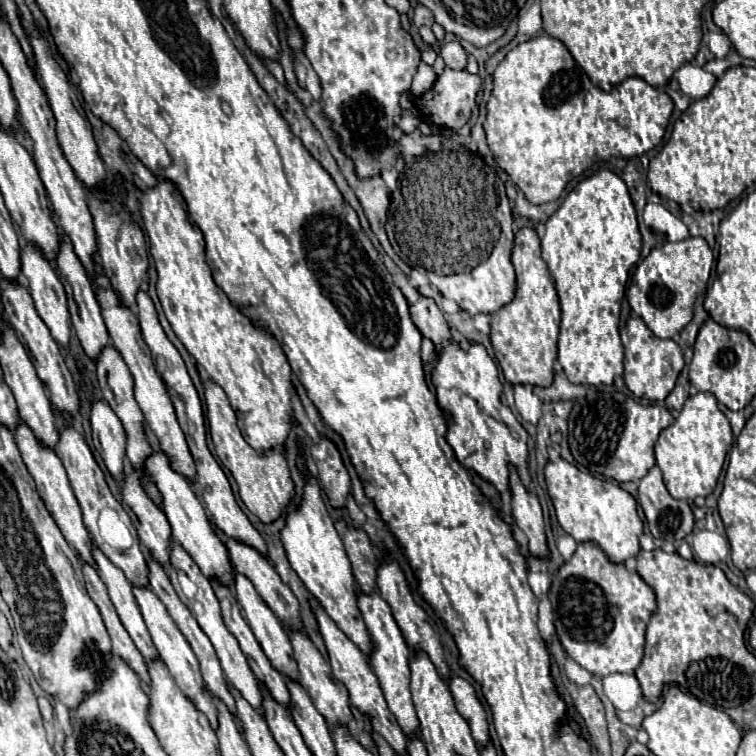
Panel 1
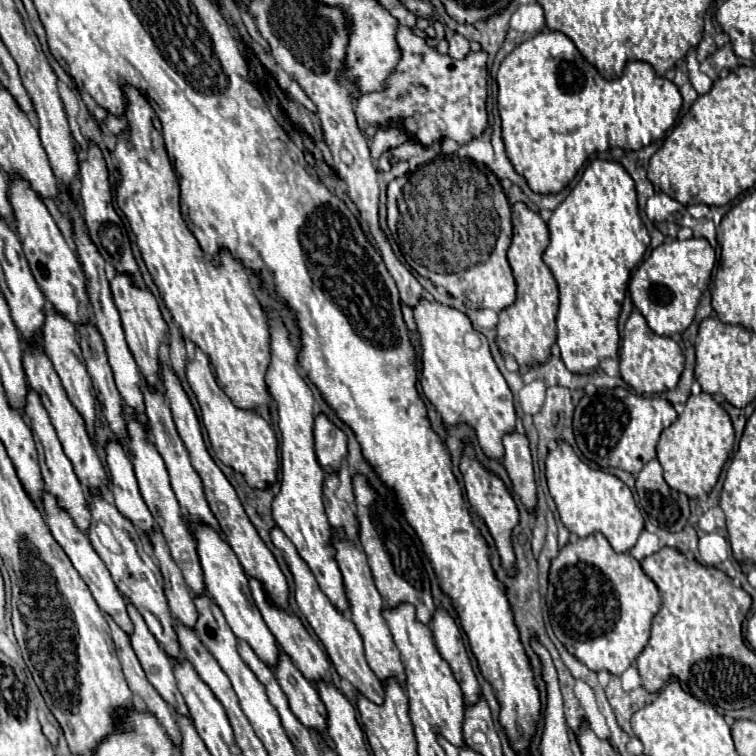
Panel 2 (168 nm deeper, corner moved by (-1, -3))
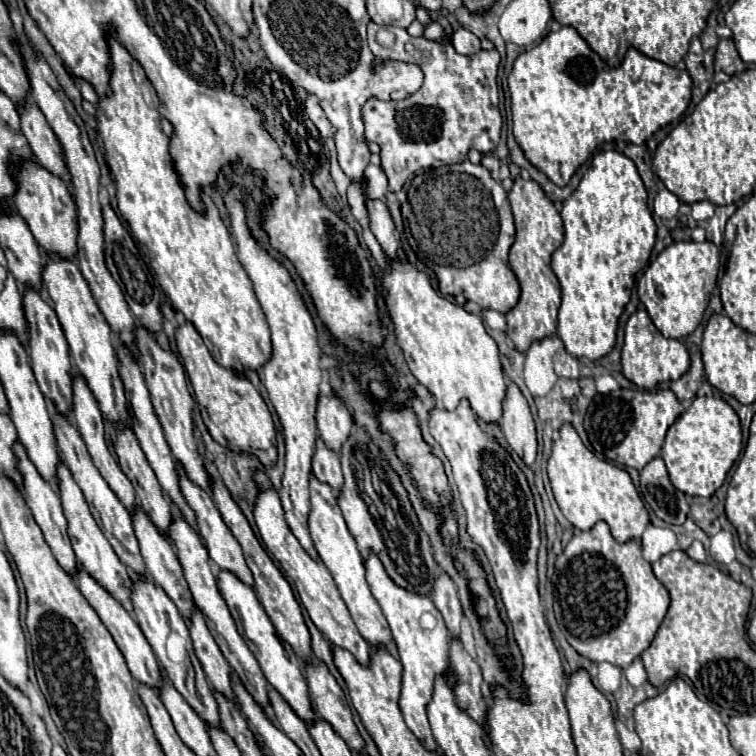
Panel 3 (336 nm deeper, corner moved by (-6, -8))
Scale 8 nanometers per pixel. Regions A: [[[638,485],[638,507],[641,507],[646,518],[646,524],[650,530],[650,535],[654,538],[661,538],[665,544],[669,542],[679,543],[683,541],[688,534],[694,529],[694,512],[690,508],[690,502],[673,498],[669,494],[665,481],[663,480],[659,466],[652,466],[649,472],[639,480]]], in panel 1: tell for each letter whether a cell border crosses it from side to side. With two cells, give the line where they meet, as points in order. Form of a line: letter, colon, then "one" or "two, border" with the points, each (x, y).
A: one

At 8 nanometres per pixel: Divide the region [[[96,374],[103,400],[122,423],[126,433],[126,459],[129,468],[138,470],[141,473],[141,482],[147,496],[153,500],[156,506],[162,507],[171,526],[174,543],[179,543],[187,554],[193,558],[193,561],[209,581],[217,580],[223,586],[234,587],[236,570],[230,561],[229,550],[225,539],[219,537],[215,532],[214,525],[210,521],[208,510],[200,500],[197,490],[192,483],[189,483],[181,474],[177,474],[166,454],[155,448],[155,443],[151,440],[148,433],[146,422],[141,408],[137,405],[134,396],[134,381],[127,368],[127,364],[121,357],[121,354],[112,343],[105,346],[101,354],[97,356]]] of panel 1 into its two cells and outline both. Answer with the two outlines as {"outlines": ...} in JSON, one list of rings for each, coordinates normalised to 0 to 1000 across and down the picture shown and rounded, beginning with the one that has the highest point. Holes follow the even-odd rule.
{"outlines":[[[[144,454],[143,458],[136,460],[134,468],[128,471],[126,480],[128,504],[136,522],[136,529],[142,532],[142,536],[147,542],[152,544],[152,549],[157,553],[167,573],[168,614],[171,619],[183,622],[184,626],[188,627],[187,638],[194,656],[202,661],[206,669],[214,671],[214,656],[210,652],[210,647],[192,619],[192,610],[194,610],[197,603],[205,599],[205,586],[200,582],[200,575],[196,573],[189,545],[187,545],[187,540],[184,540],[184,536],[181,536],[179,529],[177,504],[173,492],[171,492],[171,487],[168,487],[168,481],[165,481],[163,472],[160,472],[160,468],[152,463],[148,454]]],[[[205,593],[205,599],[192,610],[192,619],[214,656],[214,675],[226,696],[228,716],[242,722],[242,726],[255,738],[258,746],[263,749],[276,769],[287,767],[290,772],[308,778],[312,754],[304,742],[298,713],[290,710],[284,704],[275,675],[271,673],[267,661],[265,661],[258,643],[226,619],[221,602],[208,593]]]]}

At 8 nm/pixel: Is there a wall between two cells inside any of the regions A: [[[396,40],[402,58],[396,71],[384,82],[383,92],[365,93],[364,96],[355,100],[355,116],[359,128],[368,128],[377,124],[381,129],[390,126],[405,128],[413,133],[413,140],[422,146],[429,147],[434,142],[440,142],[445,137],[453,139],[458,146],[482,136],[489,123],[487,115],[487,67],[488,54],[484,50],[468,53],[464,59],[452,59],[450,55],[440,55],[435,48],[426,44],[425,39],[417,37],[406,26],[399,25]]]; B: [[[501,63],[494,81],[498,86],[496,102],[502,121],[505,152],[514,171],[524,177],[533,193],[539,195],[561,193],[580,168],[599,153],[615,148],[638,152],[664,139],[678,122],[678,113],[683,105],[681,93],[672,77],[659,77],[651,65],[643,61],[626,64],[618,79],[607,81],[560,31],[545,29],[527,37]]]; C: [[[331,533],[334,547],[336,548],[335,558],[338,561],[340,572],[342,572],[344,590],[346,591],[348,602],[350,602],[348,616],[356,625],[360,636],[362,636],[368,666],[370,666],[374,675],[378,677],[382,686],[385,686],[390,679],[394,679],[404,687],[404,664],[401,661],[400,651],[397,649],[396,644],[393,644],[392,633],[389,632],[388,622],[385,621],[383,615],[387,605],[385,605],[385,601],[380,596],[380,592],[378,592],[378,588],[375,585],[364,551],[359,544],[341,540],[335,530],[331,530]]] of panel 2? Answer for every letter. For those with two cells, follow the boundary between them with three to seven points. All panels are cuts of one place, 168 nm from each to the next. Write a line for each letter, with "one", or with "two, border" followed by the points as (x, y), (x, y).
A: one
B: one
C: one

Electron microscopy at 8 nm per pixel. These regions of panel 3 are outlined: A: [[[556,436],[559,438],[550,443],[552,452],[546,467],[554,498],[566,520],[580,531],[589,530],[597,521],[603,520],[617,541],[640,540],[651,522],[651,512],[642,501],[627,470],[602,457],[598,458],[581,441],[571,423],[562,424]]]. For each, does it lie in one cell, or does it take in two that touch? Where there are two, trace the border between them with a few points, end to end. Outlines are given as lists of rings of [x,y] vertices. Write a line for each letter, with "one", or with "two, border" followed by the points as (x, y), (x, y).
A: one

